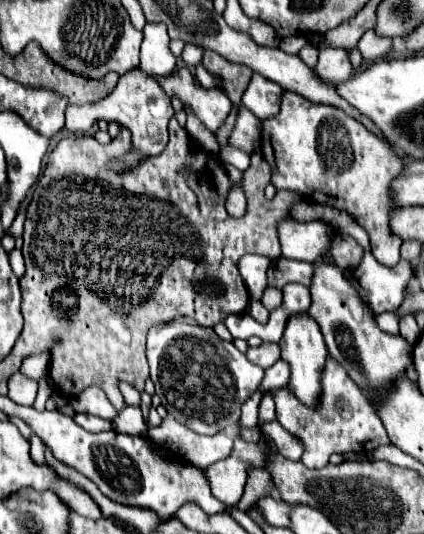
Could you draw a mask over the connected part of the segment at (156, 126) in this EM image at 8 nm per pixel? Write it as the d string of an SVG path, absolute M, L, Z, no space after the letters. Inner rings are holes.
M131 69L123 75L119 75L117 85L113 91L109 91L103 99L93 101L93 103L83 103L83 105L69 105L65 111L65 127L69 131L89 131L93 127L95 119L111 119L119 121L133 133L133 151L127 157L121 157L111 163L113 171L121 171L125 167L135 165L139 159L149 157L149 155L159 155L165 145L167 145L167 123L173 117L173 107L171 99L155 85L155 81L147 81L147 73L139 69Z

